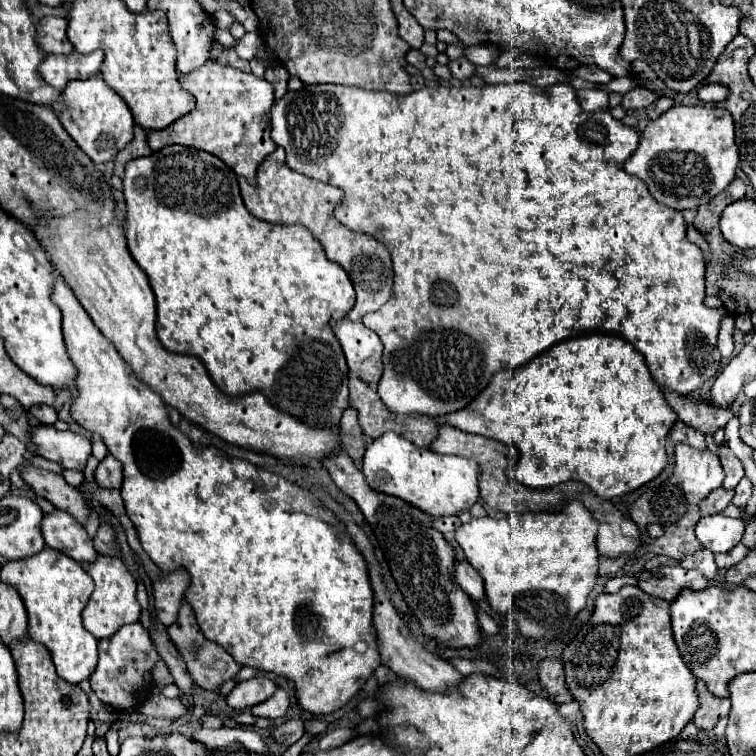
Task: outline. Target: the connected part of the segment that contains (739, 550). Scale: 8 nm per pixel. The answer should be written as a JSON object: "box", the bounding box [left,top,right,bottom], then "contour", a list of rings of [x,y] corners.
{"box":[716,542,748,568],"contour":[[[740,542],[738,546],[734,546],[728,554],[716,554],[716,564],[720,568],[730,568],[730,566],[736,566],[744,556],[748,554],[748,548]]]}

